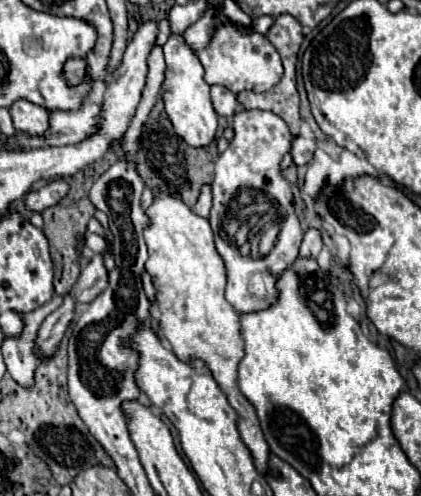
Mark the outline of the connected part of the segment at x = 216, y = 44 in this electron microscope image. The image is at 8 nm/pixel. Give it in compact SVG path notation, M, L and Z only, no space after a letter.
M226 24L218 28L218 32L214 32L214 40L210 42L210 48L196 54L206 70L206 82L226 86L234 94L244 90L254 90L254 92L270 90L274 84L278 84L284 72L280 58L276 58L276 48L264 36L240 34L234 24Z

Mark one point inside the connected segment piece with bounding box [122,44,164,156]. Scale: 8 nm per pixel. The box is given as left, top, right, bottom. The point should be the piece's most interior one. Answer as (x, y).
(155, 60)

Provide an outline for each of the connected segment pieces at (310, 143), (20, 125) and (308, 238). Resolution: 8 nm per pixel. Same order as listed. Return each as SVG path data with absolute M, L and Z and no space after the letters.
M298 136L294 138L294 144L292 144L292 158L298 166L304 166L312 160L314 156L314 150L316 150L316 142L312 138L304 138L304 136Z
M16 100L10 108L8 108L14 128L20 132L30 132L30 136L38 136L38 132L46 132L46 116L48 110L32 104L28 100Z
M308 228L308 230L304 232L304 238L302 238L300 254L302 254L302 256L314 256L314 258L318 258L320 250L322 250L322 234L320 234L320 230Z

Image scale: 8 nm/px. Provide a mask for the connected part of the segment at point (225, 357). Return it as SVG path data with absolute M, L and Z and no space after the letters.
M162 190L154 192L154 202L146 208L146 216L148 226L144 228L144 240L148 246L148 260L144 268L152 276L156 288L154 304L160 310L160 334L170 342L172 352L180 360L192 360L198 356L210 364L214 380L218 380L218 386L238 414L238 432L250 448L258 472L266 474L270 450L252 404L238 388L236 370L244 348L238 332L238 312L224 298L226 268L222 268L222 258L214 252L212 228L206 218L194 214L180 198Z

